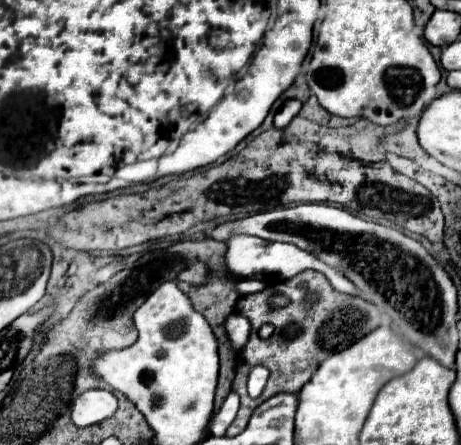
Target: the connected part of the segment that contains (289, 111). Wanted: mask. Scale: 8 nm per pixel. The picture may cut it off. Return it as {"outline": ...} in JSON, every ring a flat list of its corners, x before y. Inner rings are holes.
{"outline":[[292,99,292,101,286,101,284,105,282,105,282,109,276,113,276,117,274,117,274,127,276,129,286,129,288,125,290,125,290,121,300,113,300,109,302,109,302,103,300,101,296,101,296,99]]}

